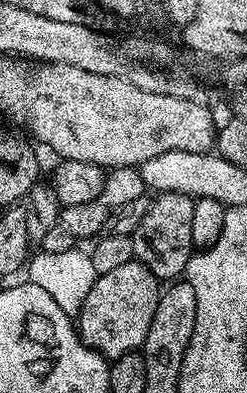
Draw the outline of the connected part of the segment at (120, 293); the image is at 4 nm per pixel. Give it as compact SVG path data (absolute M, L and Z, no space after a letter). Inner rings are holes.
M136 259L123 263L123 267L115 267L115 271L100 274L91 291L87 291L87 299L83 299L81 312L75 317L83 344L106 359L140 350L147 339L147 331L151 331L151 319L155 319L162 288L156 275Z

